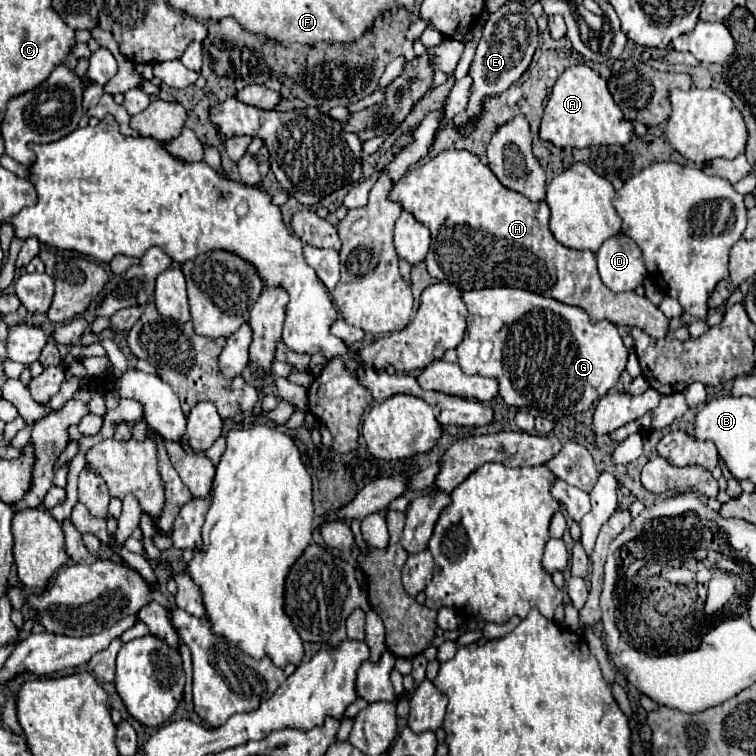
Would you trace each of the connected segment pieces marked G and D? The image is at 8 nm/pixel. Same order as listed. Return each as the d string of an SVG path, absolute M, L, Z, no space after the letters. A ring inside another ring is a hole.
M487 287L461 293L469 309L465 337L459 343L457 357L463 373L493 377L499 383L499 397L519 409L535 409L545 413L547 419L587 411L599 397L613 389L625 371L627 349L611 321L591 323L587 313L579 307L559 303L551 297L531 293L515 287Z
M619 233L607 239L597 251L599 273L611 291L633 291L647 279L647 269L637 243Z

